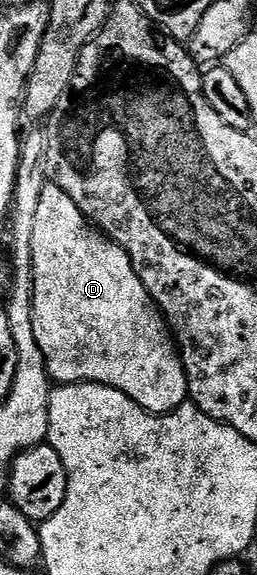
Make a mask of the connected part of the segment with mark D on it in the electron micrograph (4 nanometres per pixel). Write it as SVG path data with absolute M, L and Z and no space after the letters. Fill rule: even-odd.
M46 183L38 193L38 206L34 209L34 226L30 229L30 241L28 247L32 251L32 263L34 264L34 330L36 331L36 343L40 343L40 351L44 351L46 360L46 374L50 376L51 382L58 385L79 385L81 381L91 381L97 385L107 385L116 391L124 391L128 399L132 399L141 409L148 410L149 413L161 415L170 413L173 409L179 409L181 405L188 401L188 379L182 366L181 356L176 348L176 342L170 332L169 325L166 324L162 310L154 304L153 299L148 295L144 283L140 283L140 275L132 267L132 259L123 251L115 241L111 241L101 229L94 228L87 221L86 217L68 199L60 187Z

